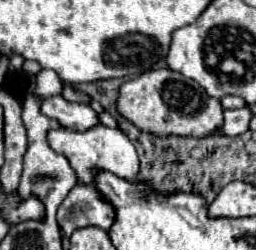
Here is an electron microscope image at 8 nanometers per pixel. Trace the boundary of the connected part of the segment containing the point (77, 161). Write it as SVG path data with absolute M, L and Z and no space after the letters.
M96 125L84 133L76 133L76 131L68 131L62 127L62 129L54 129L48 133L48 143L56 153L68 159L68 163L76 171L76 177L82 185L94 183L94 169L106 169L118 177L126 177L126 181L134 181L140 171L136 147L130 143L130 139L120 129Z

